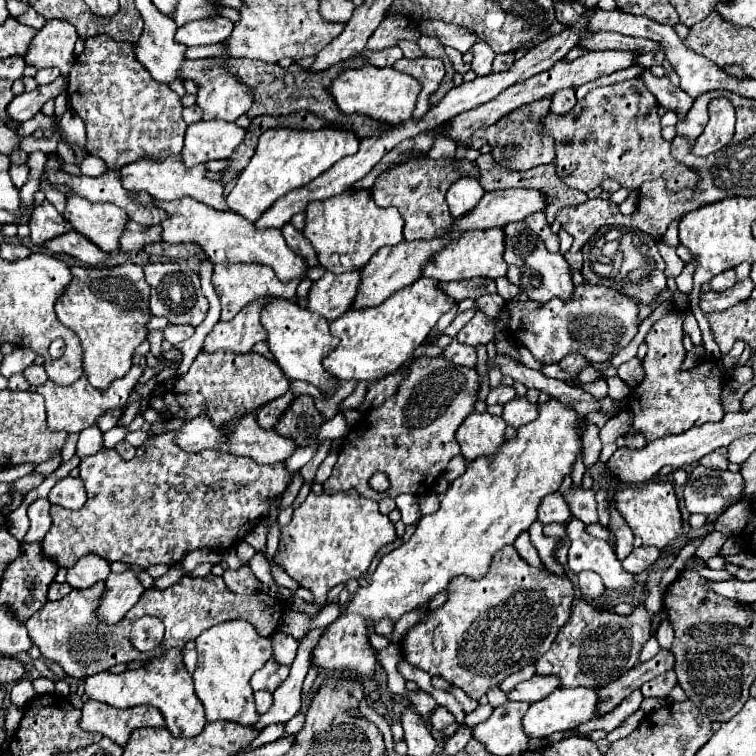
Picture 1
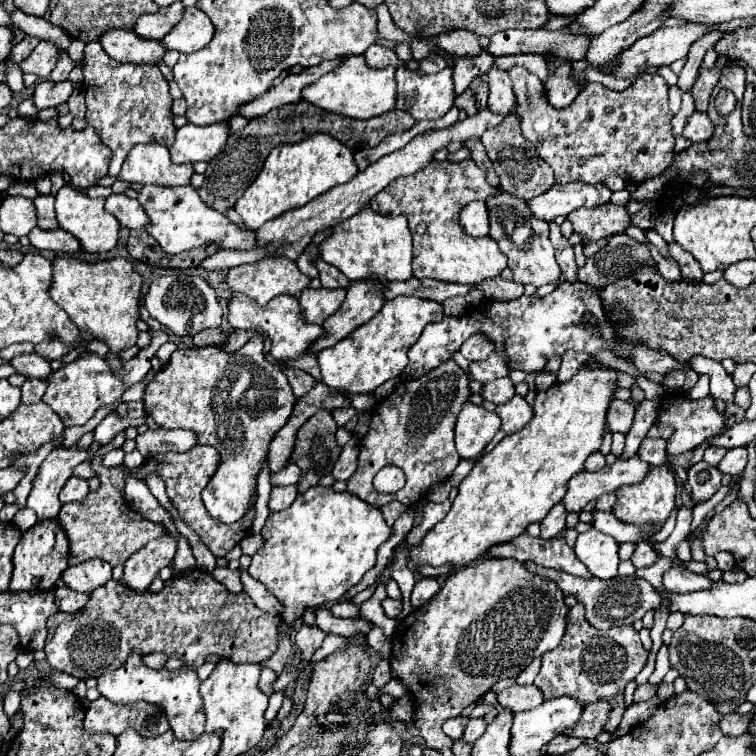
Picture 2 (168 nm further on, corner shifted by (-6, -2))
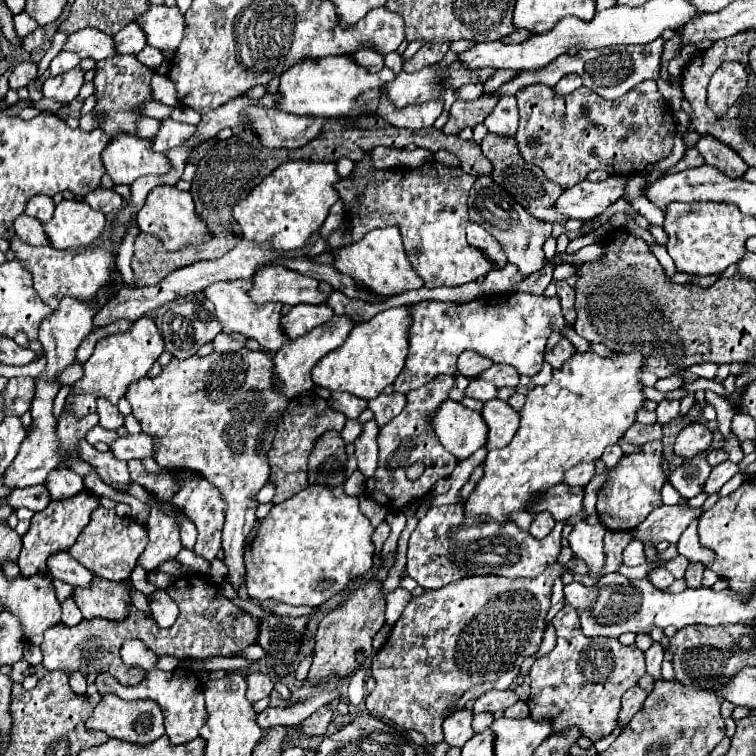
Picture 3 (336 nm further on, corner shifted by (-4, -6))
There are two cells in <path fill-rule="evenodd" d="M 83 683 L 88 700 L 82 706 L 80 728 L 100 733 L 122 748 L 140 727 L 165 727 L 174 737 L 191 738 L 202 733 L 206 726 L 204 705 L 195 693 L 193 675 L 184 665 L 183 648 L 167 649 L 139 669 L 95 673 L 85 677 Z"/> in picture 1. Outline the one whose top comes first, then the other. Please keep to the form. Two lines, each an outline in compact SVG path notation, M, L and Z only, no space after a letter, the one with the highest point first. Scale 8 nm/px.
M183 648L167 649L163 655L146 661L139 669L123 673L95 673L85 677L83 683L88 699L112 705L117 709L129 709L139 705L156 707L166 721L166 728L174 737L196 737L206 726L204 705L195 693L193 675L188 673L184 665Z
M92 699L83 703L80 728L100 733L122 748L127 745L132 732L140 727L166 728L166 721L156 707L148 705L117 709Z

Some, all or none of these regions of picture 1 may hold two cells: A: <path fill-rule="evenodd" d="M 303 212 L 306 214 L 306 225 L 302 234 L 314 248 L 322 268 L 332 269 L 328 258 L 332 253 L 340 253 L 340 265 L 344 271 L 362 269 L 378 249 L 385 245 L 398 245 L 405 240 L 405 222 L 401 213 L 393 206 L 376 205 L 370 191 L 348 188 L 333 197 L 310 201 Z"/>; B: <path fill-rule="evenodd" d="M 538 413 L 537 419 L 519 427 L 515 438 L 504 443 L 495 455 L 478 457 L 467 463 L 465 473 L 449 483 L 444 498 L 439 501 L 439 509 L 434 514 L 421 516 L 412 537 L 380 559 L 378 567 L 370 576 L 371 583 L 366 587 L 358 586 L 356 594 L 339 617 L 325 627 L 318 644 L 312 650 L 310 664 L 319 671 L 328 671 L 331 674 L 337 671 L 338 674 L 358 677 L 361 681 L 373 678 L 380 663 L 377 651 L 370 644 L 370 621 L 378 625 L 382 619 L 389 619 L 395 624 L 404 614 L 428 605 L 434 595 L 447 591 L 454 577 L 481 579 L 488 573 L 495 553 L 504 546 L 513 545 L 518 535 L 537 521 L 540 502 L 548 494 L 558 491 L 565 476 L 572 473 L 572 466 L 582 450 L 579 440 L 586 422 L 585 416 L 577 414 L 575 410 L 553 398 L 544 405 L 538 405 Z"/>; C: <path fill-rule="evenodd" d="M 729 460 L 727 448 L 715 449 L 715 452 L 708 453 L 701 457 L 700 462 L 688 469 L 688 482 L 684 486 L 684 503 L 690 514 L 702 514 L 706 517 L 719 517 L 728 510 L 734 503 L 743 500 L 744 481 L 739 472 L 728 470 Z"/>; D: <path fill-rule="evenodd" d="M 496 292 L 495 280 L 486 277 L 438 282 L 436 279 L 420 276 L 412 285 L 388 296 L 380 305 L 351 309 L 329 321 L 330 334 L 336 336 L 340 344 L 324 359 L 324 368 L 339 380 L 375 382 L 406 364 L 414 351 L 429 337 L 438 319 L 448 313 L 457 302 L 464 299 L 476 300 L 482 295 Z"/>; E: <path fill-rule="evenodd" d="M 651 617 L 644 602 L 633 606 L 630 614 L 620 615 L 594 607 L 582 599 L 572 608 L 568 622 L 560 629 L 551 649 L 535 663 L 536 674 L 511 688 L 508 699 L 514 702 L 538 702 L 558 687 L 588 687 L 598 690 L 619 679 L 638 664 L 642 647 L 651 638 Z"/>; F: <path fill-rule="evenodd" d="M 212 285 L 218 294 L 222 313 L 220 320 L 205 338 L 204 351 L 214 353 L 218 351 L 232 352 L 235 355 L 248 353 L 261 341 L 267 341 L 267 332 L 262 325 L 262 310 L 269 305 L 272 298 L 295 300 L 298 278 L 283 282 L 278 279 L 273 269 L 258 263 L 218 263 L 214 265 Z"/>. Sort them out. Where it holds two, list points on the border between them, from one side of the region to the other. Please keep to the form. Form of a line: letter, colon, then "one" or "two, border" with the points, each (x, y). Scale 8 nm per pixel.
A: one
B: one
C: two, border (698, 463), (712, 468), (727, 468)
D: two, border (439, 282), (437, 285), (457, 301)
E: two, border (536, 674), (555, 675), (559, 679), (561, 686)
F: two, border (273, 297), (268, 295), (256, 297), (248, 302), (230, 320), (219, 321)

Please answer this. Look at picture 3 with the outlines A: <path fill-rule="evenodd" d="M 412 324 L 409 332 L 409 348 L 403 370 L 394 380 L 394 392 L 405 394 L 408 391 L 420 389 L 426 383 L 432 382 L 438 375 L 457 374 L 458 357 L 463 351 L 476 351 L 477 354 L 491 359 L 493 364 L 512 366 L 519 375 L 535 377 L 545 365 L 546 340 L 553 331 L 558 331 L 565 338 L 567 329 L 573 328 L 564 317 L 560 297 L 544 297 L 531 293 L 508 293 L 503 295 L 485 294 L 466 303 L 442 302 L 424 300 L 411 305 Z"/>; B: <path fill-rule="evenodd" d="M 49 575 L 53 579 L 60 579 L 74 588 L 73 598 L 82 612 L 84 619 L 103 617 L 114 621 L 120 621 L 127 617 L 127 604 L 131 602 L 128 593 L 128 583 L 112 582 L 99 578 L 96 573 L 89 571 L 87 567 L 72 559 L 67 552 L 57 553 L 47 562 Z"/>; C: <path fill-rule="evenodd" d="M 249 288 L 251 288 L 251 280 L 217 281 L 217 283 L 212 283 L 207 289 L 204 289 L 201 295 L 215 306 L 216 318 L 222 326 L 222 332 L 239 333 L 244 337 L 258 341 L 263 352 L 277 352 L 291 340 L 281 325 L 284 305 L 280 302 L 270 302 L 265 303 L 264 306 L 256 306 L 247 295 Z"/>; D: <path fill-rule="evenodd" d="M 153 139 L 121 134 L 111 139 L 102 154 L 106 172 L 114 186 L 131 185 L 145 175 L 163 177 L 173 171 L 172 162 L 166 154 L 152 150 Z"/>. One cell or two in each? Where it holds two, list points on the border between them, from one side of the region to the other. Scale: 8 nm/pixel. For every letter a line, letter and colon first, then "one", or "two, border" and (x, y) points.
A: one
B: two, border (96, 576), (90, 586), (74, 589)
C: one
D: one

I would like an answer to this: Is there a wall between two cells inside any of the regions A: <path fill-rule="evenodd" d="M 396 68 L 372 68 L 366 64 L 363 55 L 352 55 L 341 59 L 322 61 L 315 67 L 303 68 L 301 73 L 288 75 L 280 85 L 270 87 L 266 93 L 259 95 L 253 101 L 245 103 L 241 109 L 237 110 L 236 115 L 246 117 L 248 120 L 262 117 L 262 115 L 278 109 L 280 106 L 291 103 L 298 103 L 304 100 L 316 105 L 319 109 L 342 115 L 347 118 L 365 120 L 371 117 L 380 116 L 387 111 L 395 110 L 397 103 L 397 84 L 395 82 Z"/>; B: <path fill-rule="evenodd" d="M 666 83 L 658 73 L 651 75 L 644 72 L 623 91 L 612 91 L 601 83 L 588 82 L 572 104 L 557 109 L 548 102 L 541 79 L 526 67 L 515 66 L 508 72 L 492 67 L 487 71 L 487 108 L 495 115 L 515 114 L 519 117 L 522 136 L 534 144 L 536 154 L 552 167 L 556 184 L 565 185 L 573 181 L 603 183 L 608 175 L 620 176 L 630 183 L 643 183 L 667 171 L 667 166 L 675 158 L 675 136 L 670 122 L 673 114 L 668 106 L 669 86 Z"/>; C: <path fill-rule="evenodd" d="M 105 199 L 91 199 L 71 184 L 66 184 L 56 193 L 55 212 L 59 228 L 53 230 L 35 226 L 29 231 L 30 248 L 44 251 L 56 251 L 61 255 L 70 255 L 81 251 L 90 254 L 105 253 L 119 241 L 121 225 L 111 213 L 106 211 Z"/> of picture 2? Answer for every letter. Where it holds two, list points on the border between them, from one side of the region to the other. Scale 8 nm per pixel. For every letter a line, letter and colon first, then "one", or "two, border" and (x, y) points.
A: two, border (342, 58), (340, 62), (320, 78), (310, 82), (300, 92), (301, 99)
B: two, border (507, 72), (516, 99), (515, 113)
C: two, border (59, 228), (70, 233), (83, 250)

